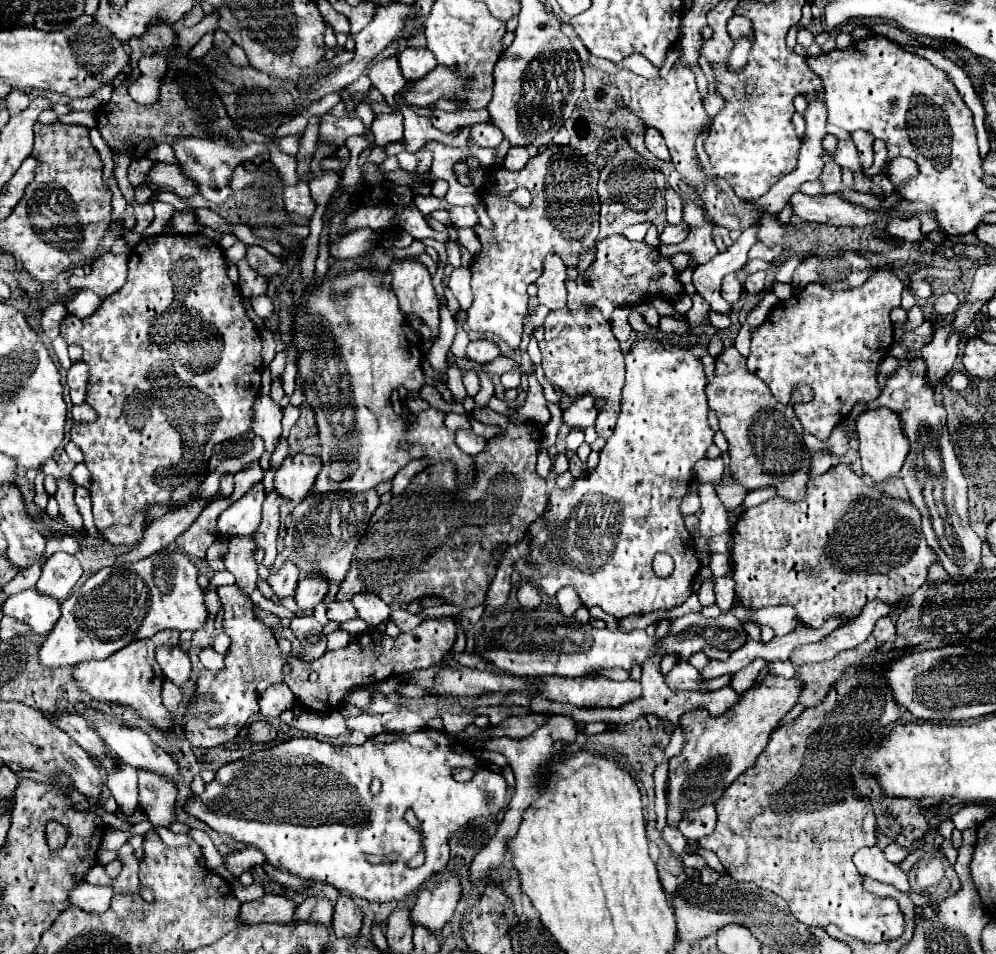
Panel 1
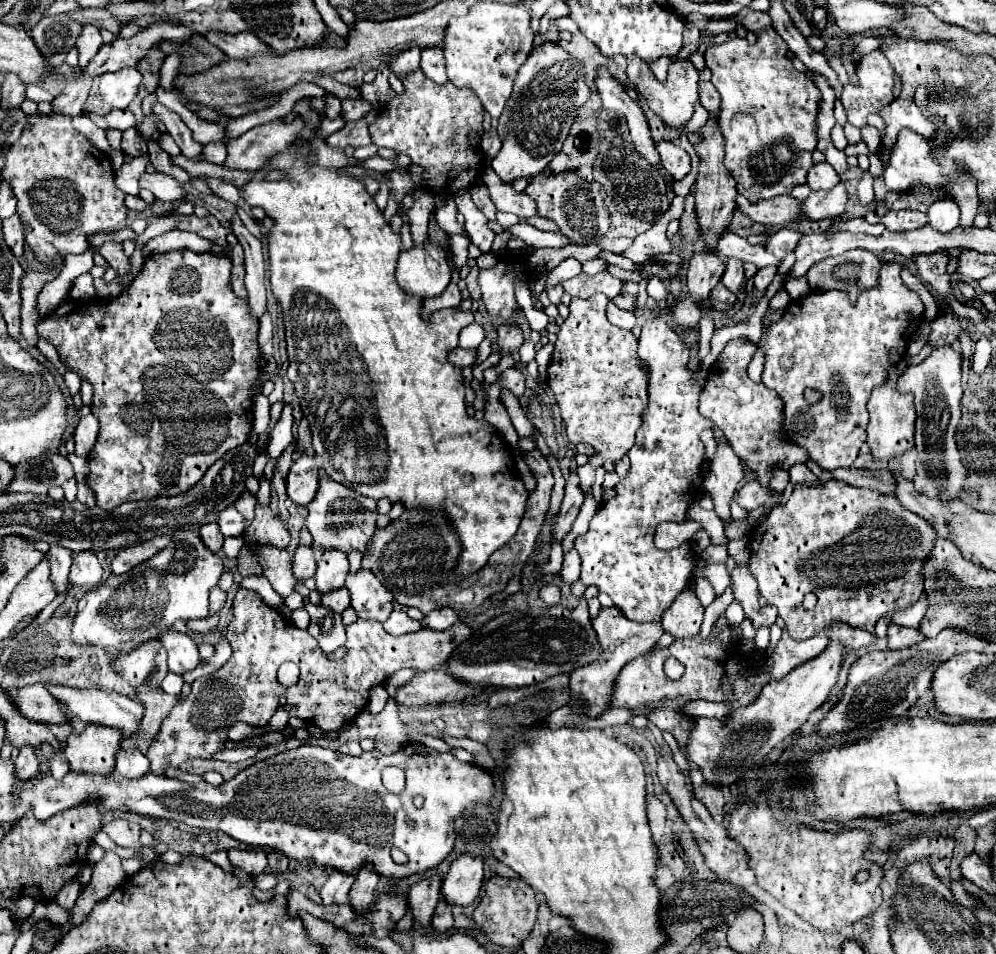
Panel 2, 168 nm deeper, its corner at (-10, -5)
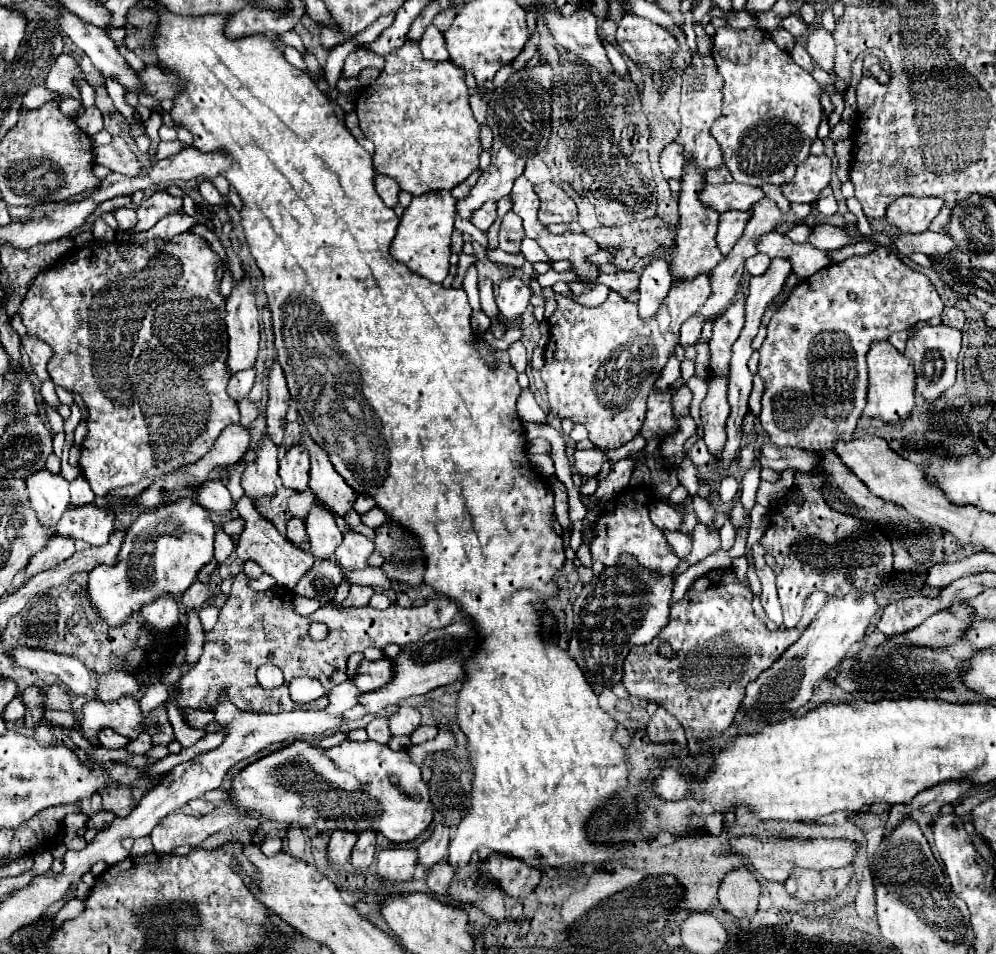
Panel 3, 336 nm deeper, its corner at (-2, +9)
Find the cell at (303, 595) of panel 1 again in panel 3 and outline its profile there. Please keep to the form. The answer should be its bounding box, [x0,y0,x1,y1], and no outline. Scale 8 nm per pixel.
[305,504,343,560]

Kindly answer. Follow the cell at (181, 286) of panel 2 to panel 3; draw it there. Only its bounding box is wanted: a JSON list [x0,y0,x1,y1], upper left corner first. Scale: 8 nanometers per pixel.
[19,234,239,496]

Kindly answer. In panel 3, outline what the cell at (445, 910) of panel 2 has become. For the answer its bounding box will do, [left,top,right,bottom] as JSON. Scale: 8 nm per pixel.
[427,858,453,898]

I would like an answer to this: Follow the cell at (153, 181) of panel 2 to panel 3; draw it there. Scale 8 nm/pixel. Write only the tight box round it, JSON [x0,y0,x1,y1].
[95,136,143,176]

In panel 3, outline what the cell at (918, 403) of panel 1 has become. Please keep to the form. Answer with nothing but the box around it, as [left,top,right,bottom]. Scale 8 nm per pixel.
[905,326,961,404]

